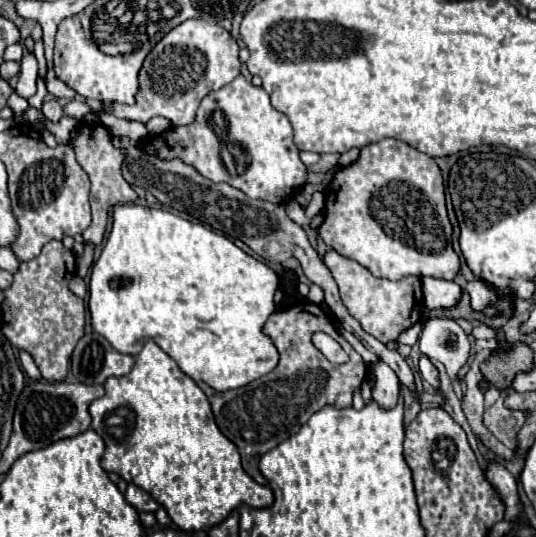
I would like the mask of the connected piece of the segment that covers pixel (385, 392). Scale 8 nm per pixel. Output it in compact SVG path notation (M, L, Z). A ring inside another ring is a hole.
M379 361L373 371L373 399L381 409L393 409L399 399L399 379L393 369Z

